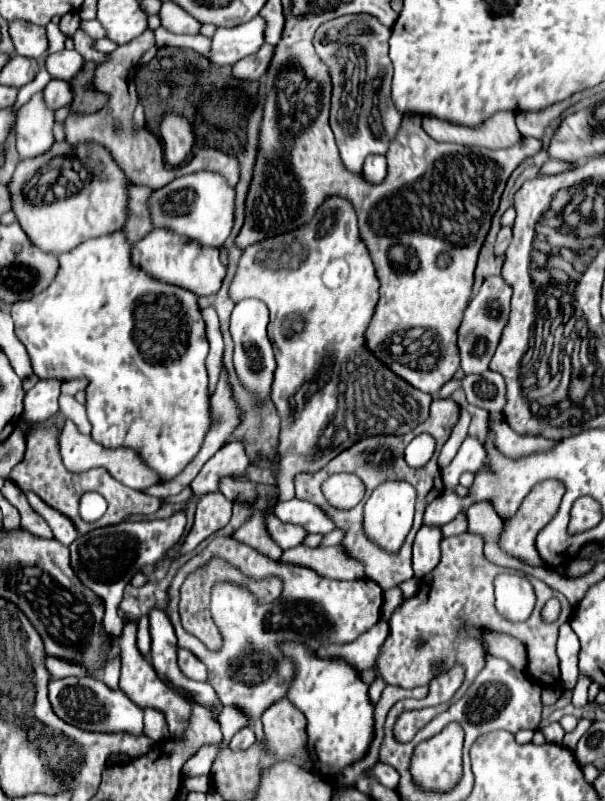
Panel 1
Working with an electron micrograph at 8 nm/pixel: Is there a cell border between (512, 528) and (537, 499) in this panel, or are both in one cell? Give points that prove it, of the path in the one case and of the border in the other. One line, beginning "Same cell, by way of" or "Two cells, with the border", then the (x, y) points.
Same cell, by way of (530, 519)

